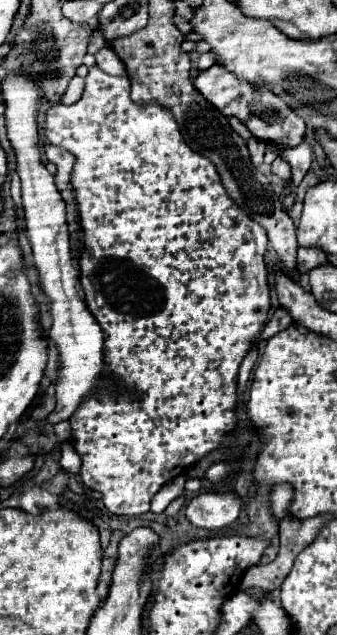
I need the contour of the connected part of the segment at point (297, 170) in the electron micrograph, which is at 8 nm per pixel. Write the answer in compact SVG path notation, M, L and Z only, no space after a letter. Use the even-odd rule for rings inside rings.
M303 142L295 148L279 148L279 146L273 146L277 148L279 156L289 162L289 166L293 168L293 184L299 186L299 182L303 180L303 176L307 174L307 170L311 168L311 162L313 162L313 148L309 142Z

